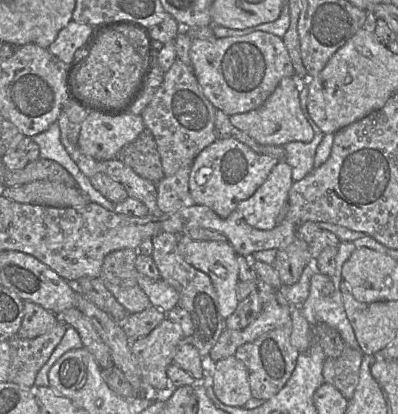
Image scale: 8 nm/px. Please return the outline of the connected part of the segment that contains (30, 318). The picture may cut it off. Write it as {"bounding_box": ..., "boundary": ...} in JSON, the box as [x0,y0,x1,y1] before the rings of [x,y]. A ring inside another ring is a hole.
{"bounding_box":[17,301,59,339],"boundary":[[[24,301],[24,317],[17,336],[32,339],[49,332],[59,322],[59,316],[31,301]]]}

